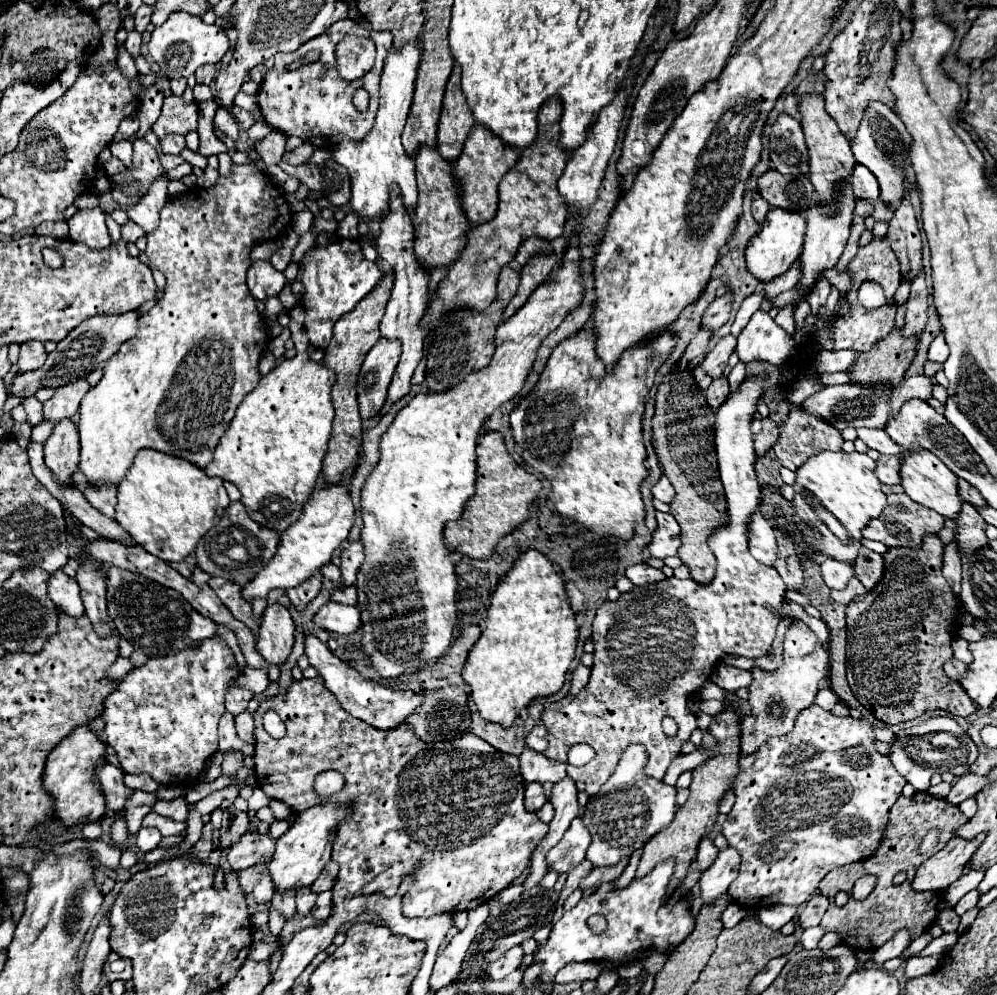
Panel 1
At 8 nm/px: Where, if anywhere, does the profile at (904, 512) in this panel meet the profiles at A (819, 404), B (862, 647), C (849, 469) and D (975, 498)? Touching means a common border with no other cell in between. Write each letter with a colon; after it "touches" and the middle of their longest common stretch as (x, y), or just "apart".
A: apart
B: touches (916, 546)
C: touches (874, 517)
D: apart

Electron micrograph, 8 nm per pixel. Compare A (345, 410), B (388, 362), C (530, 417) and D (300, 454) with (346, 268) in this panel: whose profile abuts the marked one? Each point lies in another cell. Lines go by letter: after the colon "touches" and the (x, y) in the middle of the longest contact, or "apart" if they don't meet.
A: touches (352, 309)
B: apart
C: apart
D: touches (307, 334)

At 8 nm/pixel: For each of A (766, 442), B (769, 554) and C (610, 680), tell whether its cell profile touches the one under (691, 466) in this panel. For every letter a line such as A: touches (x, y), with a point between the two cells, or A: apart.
A: apart
B: apart
C: touches (725, 508)

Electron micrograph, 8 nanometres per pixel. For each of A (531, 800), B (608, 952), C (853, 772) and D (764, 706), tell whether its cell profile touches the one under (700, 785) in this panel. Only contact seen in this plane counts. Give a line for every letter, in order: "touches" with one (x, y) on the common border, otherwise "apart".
A: apart
B: touches (657, 865)
C: touches (733, 779)
D: touches (739, 735)

